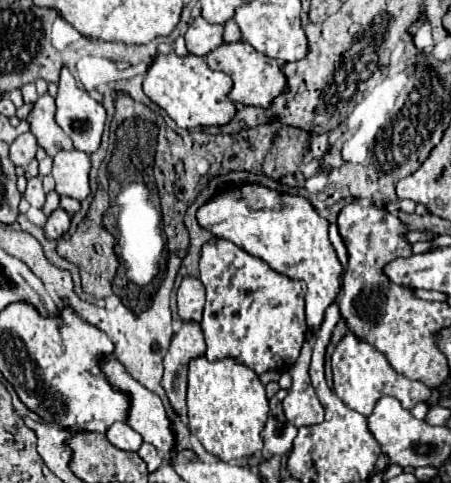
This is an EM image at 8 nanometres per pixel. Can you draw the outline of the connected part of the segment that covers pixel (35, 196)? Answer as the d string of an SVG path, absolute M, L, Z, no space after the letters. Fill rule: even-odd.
M29 177L23 197L31 203L31 207L37 207L37 209L43 207L45 193L43 193L43 187L41 187L41 177Z

